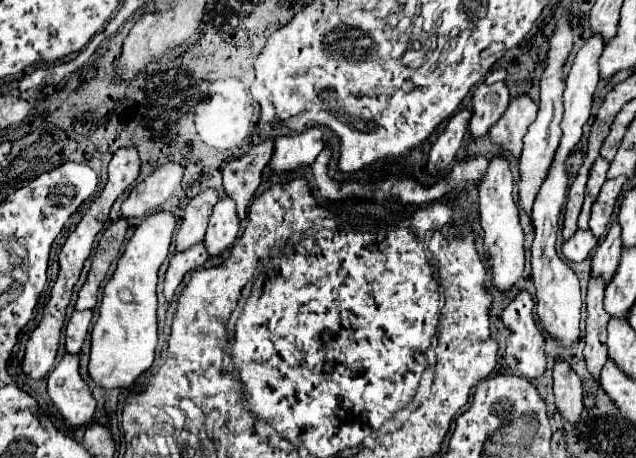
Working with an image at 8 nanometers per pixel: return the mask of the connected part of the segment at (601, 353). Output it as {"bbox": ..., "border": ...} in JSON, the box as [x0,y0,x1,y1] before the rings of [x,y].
{"bbox":[584,277,610,379],"border":[[[590,277],[588,295],[586,295],[586,347],[584,357],[588,371],[598,379],[606,353],[606,325],[610,315],[604,309],[604,289],[606,281],[602,277]]]}

